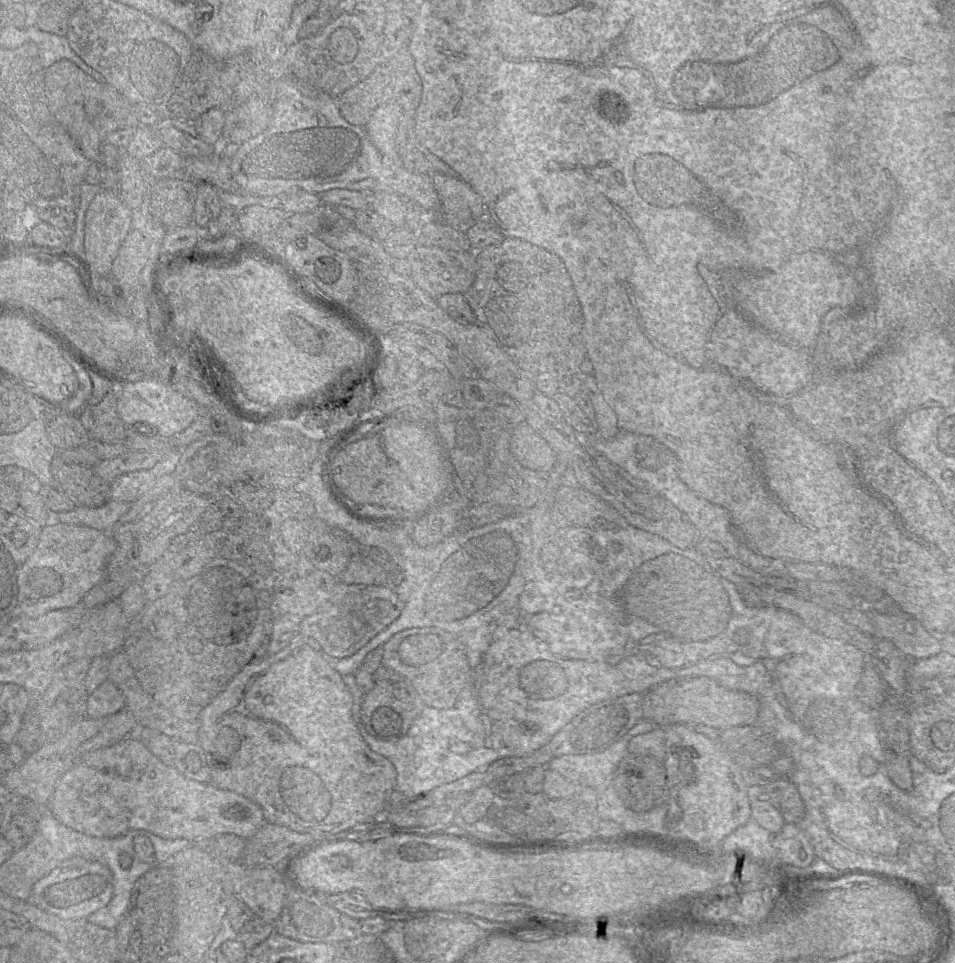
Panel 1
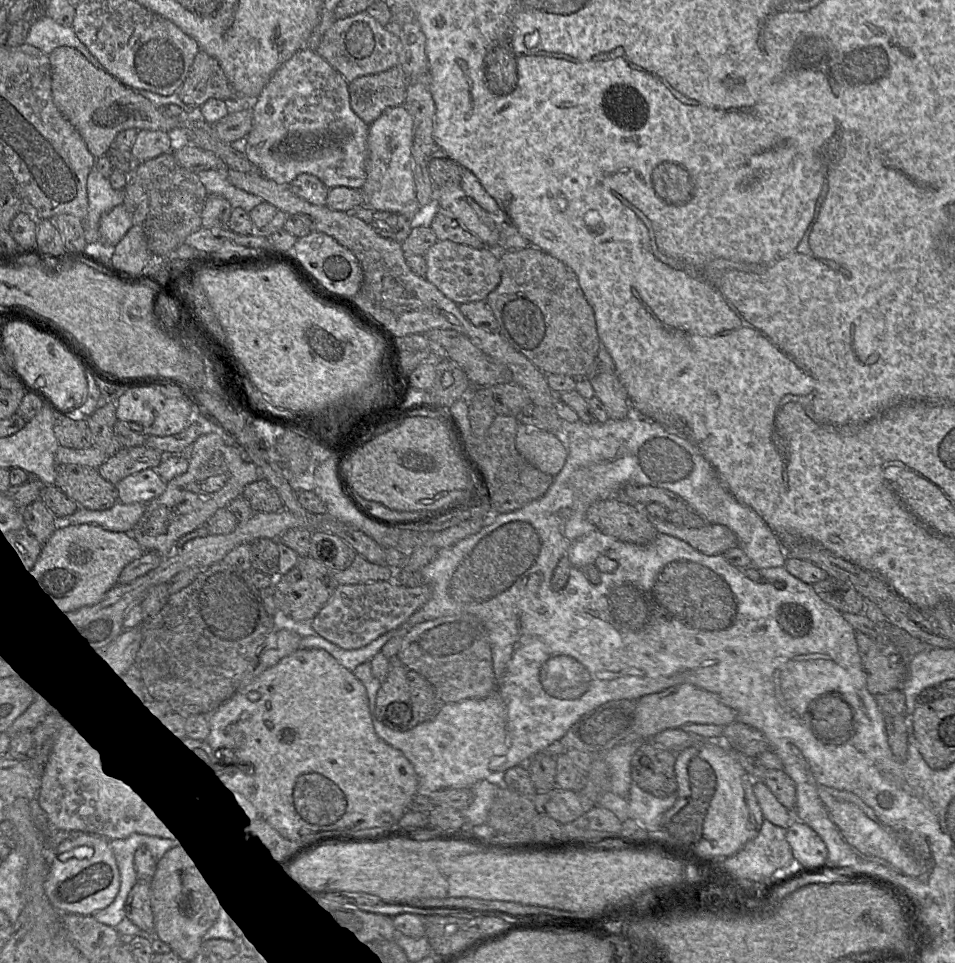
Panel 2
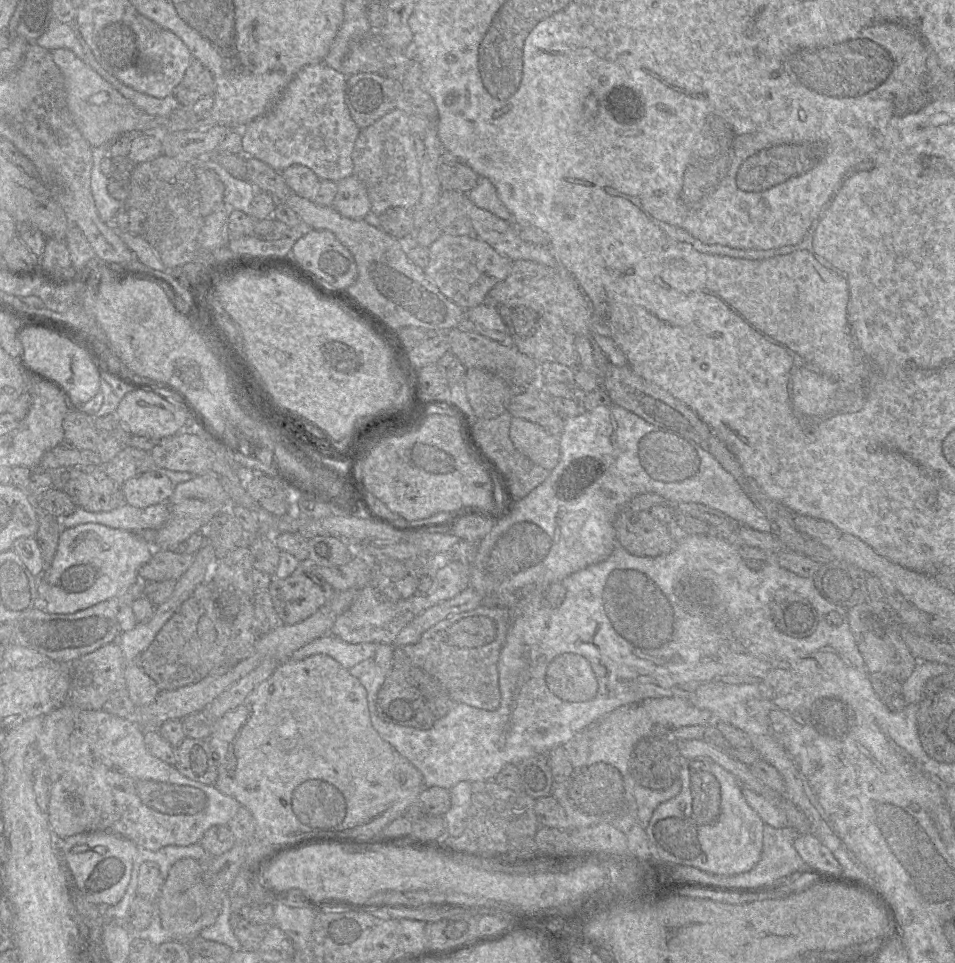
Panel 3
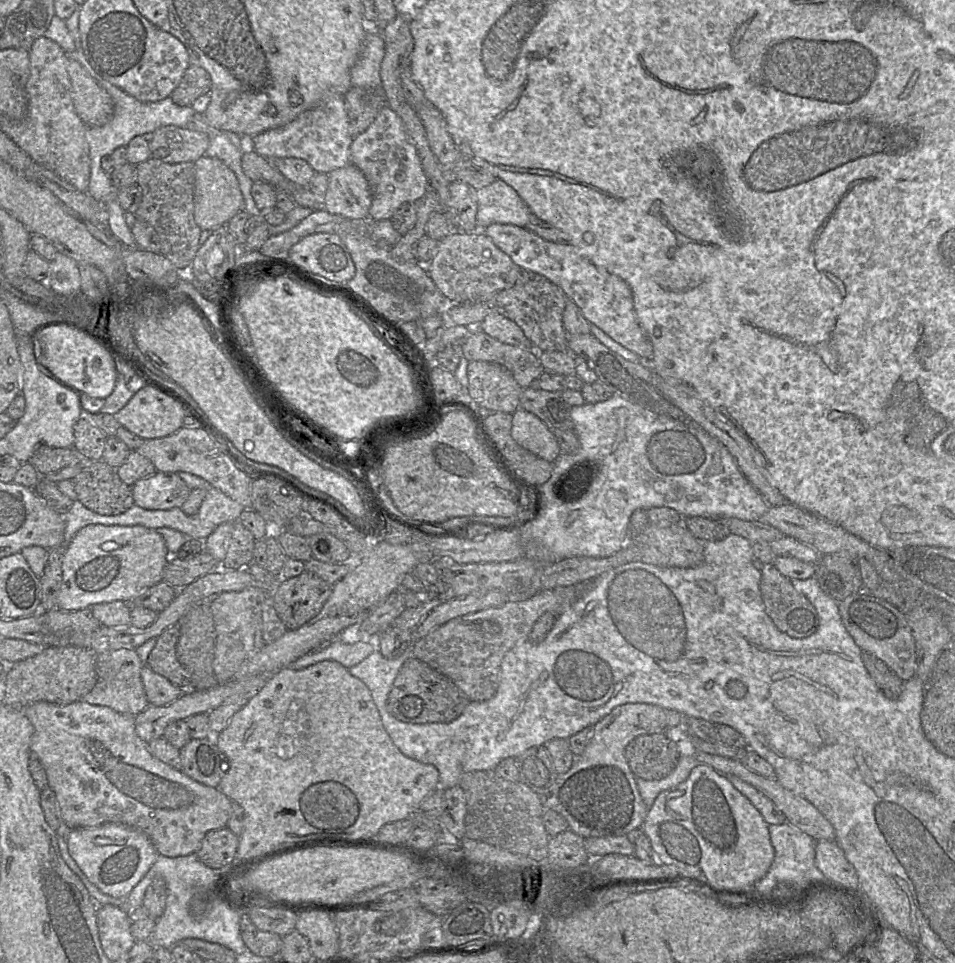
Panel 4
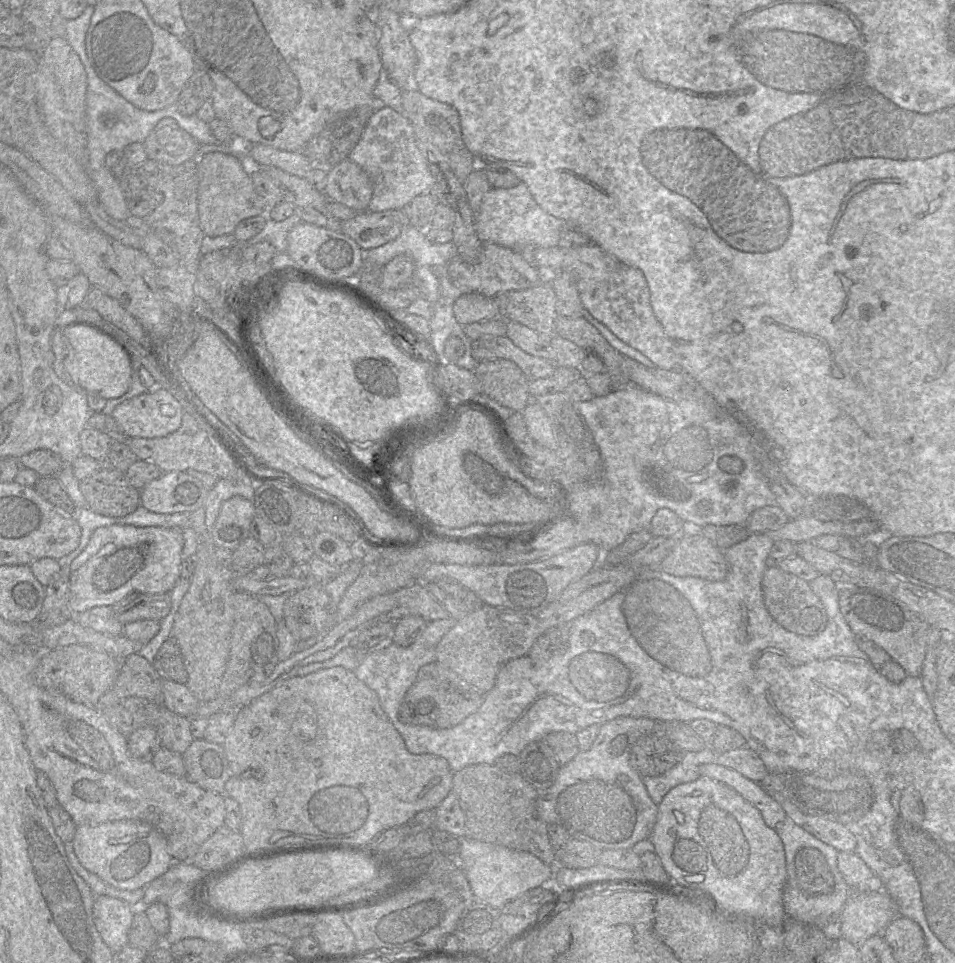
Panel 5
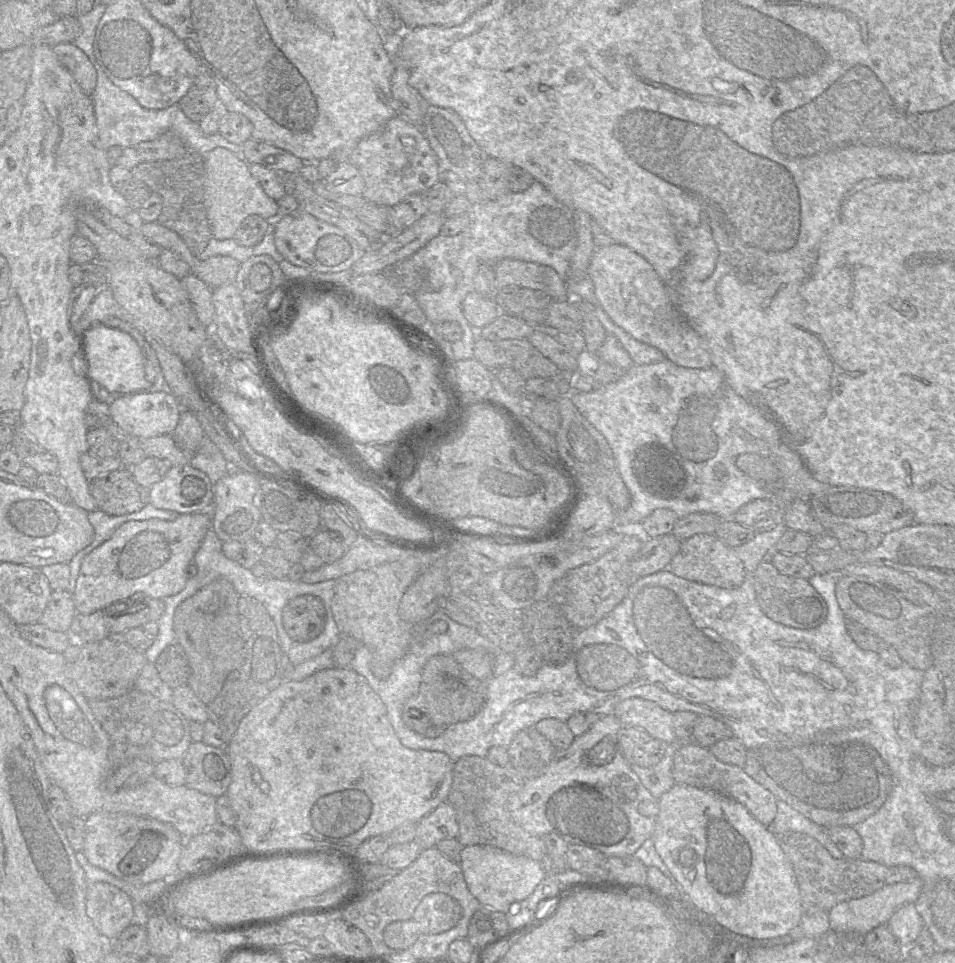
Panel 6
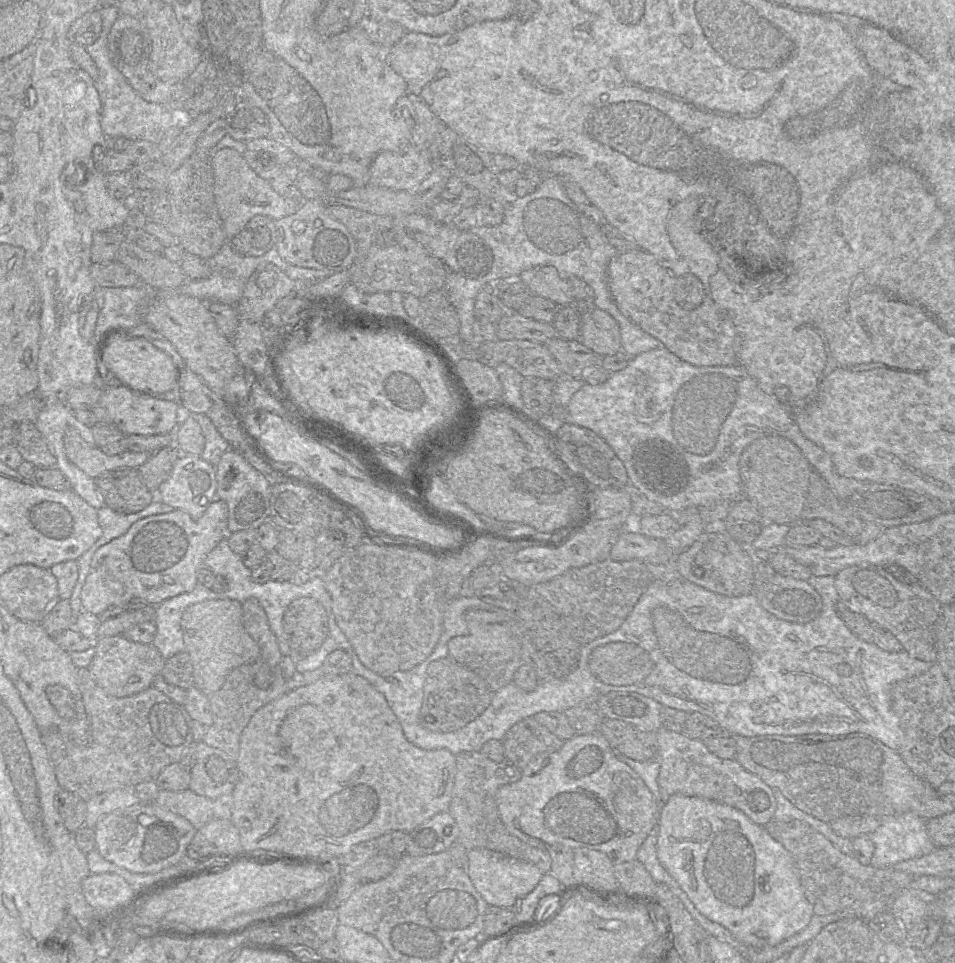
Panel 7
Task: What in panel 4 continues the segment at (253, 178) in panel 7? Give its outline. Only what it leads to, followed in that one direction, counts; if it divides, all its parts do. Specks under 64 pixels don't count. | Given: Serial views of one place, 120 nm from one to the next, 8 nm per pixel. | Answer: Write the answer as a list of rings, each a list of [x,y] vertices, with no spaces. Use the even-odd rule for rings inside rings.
[[[202,156],[195,163],[194,220],[201,231],[214,231],[227,226],[229,220],[243,210],[243,196],[236,175],[221,160]]]

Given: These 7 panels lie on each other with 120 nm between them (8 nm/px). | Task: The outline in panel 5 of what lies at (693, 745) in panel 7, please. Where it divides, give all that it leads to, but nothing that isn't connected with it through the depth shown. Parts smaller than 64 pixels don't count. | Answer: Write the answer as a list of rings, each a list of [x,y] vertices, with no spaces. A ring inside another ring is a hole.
[[[707,763],[698,768],[698,775],[721,782],[735,790],[745,800],[751,803],[760,813],[768,827],[774,828],[785,812],[780,804],[761,786],[734,769],[717,763]]]

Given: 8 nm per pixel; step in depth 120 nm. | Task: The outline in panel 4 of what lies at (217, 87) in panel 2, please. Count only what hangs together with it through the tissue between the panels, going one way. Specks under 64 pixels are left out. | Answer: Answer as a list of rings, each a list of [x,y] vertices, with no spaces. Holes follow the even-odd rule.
[[[190,64],[171,98],[178,106],[191,106],[198,97],[209,94],[210,90],[211,79],[208,72],[200,66]]]

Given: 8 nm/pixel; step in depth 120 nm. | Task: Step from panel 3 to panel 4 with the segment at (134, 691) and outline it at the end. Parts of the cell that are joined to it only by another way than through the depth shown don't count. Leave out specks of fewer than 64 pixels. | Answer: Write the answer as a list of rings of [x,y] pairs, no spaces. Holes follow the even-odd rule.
[[[144,665],[141,670],[141,680],[149,706],[165,706],[179,699],[186,691],[174,686],[166,678],[153,672]]]

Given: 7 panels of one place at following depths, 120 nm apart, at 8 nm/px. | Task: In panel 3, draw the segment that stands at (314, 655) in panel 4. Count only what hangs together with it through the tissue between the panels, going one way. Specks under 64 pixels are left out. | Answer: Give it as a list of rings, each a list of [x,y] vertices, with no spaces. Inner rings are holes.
[[[329,633],[294,651],[291,659],[301,660],[311,655],[325,654],[334,658],[344,668],[351,669],[358,663],[373,658],[378,644],[380,643],[349,643]]]

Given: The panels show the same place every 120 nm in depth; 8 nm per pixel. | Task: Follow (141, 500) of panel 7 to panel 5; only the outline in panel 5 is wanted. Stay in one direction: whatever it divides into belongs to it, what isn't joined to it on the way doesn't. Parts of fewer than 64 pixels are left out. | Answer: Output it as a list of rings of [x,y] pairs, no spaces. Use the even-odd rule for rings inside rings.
[[[109,465],[81,480],[79,487],[87,507],[106,517],[124,517],[140,506],[140,490],[128,482],[125,472]]]

